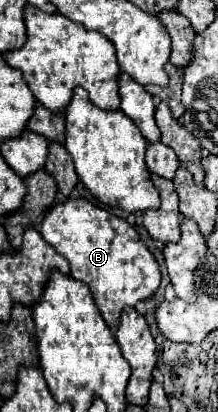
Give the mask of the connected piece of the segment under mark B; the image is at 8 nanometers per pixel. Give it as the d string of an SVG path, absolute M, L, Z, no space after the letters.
M67 199L53 205L43 217L41 235L69 261L71 277L89 285L105 323L113 331L117 329L125 307L135 307L139 301L149 299L159 289L159 265L139 239L137 231L125 219L115 217L87 199Z

